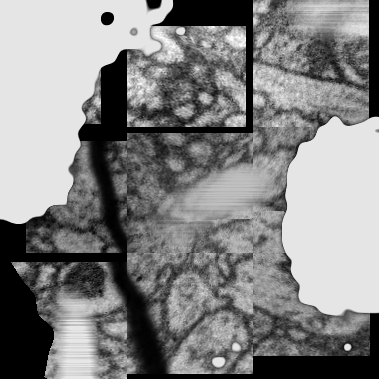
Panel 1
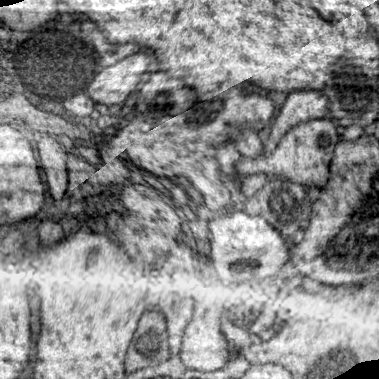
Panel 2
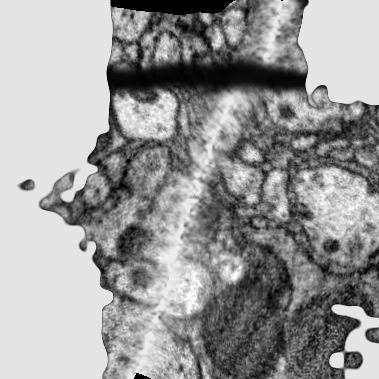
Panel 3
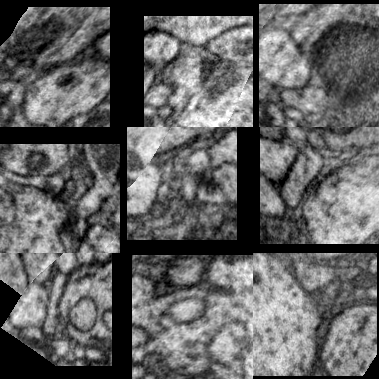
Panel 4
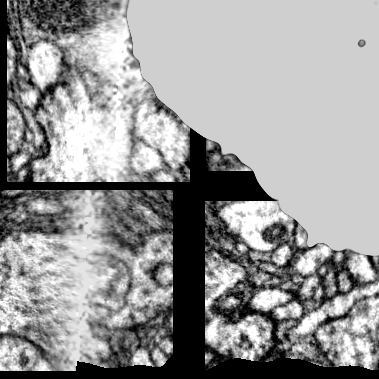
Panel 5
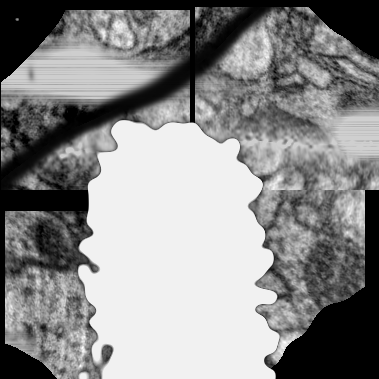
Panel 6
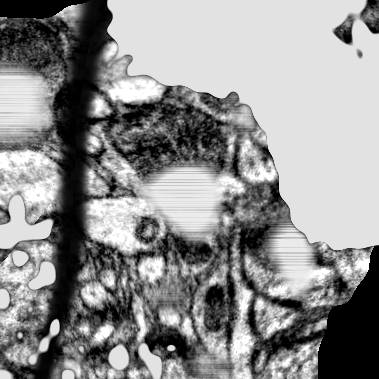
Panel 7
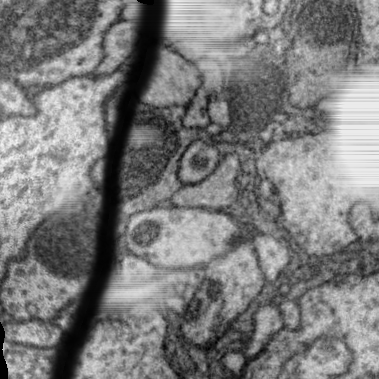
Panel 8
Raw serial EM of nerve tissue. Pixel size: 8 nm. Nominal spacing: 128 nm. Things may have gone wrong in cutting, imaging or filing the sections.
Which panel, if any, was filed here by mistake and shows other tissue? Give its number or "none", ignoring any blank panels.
1

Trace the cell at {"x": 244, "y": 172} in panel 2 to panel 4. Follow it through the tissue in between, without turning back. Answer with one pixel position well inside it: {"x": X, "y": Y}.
{"x": 60, "y": 93}

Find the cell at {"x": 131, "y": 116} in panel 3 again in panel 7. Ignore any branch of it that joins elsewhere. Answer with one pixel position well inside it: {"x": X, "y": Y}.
{"x": 129, "y": 222}

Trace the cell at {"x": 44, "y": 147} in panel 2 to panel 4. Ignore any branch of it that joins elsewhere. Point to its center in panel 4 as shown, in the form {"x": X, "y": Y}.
{"x": 309, "y": 162}

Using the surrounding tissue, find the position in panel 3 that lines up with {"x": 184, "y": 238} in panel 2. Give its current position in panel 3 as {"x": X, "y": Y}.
{"x": 196, "y": 119}

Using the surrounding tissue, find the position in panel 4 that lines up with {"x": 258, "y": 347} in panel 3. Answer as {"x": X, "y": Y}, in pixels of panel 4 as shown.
{"x": 373, "y": 63}

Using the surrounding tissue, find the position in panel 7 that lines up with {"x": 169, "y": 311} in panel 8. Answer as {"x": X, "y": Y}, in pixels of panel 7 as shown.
{"x": 119, "y": 308}

